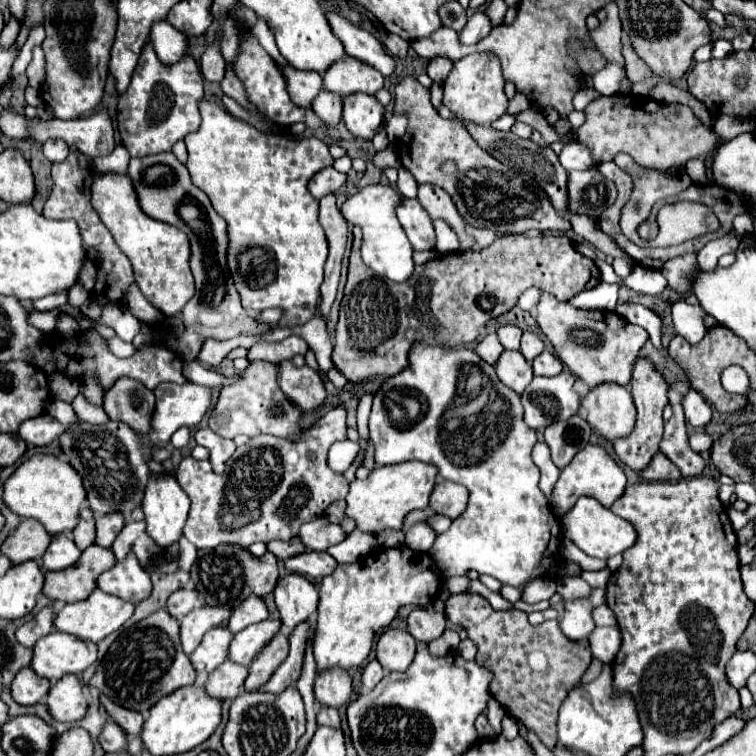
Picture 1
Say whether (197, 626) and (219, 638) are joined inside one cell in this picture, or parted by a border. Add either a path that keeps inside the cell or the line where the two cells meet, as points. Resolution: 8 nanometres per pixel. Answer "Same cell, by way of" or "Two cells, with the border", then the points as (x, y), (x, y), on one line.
Two cells, with the border (190, 656), (201, 644), (202, 638), (205, 636), (205, 633), (209, 632), (209, 629), (227, 626)

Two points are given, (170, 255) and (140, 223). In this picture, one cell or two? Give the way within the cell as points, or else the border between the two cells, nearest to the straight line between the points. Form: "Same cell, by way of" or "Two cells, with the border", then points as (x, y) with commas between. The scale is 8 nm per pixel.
Same cell, by way of (162, 249)

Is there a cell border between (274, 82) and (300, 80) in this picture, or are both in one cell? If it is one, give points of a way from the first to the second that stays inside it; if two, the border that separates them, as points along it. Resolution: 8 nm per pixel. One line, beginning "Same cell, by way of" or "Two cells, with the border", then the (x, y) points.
Two cells, with the border (280, 66), (281, 71), (283, 72), (283, 75), (286, 79), (287, 91), (289, 91), (291, 101), (298, 108), (312, 109)

